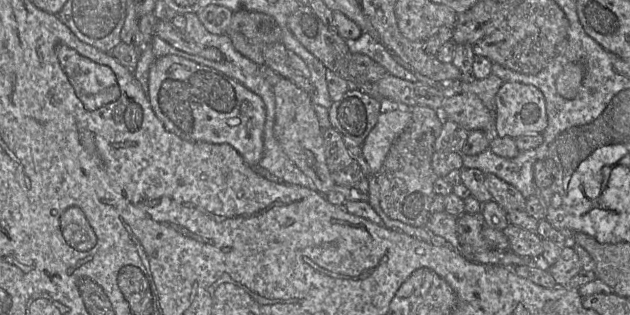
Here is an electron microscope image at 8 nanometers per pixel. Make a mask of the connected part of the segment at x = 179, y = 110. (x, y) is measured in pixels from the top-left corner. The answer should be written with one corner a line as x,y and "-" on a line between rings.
165,55
155,59
149,70
148,95
151,107
164,127
189,141
227,143
235,148
244,162
259,166
264,149
266,108
263,99
243,84
212,67
178,55

